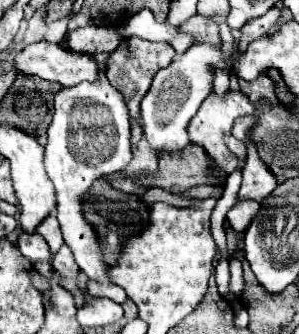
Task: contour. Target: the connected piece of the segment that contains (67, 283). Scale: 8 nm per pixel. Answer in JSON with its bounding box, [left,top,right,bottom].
[52,245,84,309]

